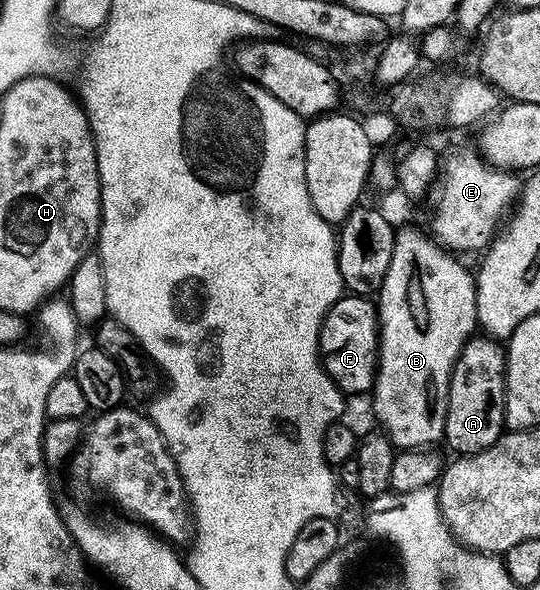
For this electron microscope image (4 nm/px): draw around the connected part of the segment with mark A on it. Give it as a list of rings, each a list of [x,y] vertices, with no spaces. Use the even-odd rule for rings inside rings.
[[[477,336],[466,342],[461,355],[453,365],[449,381],[447,420],[445,421],[444,445],[449,445],[454,455],[478,454],[501,439],[505,425],[505,355],[502,343],[481,336],[477,348]]]

